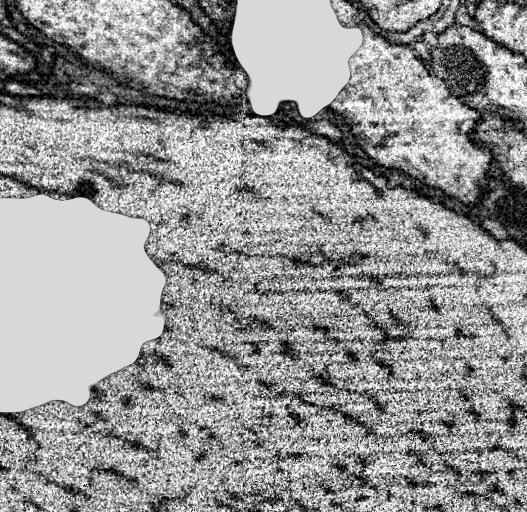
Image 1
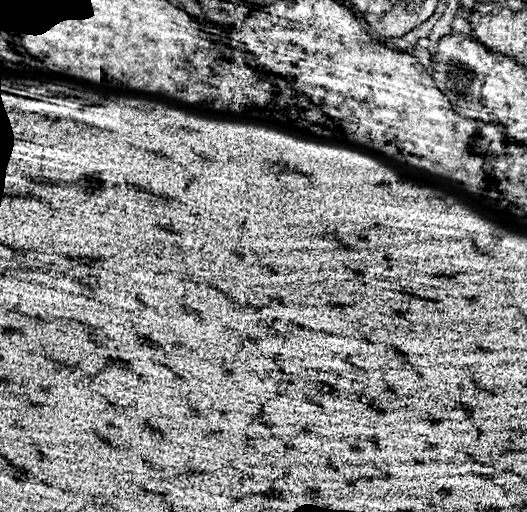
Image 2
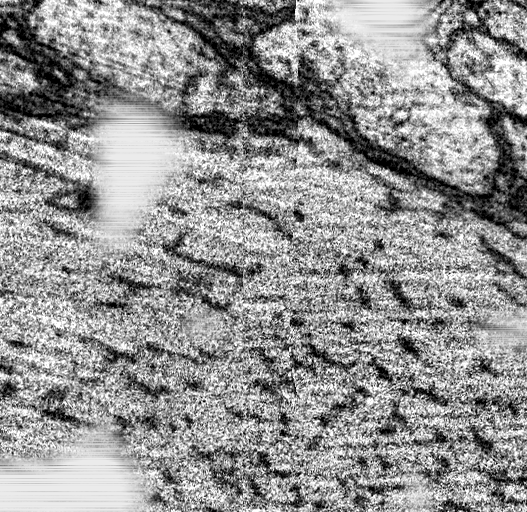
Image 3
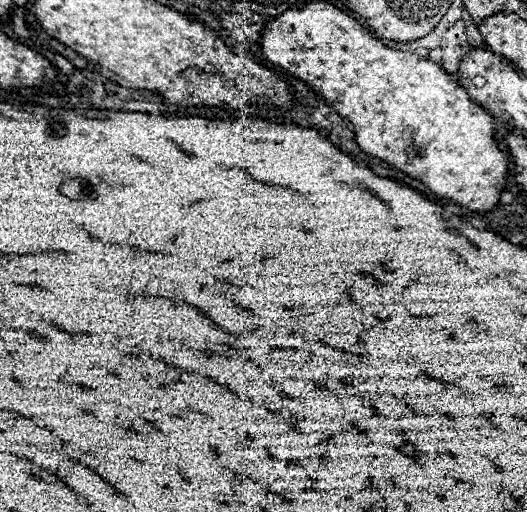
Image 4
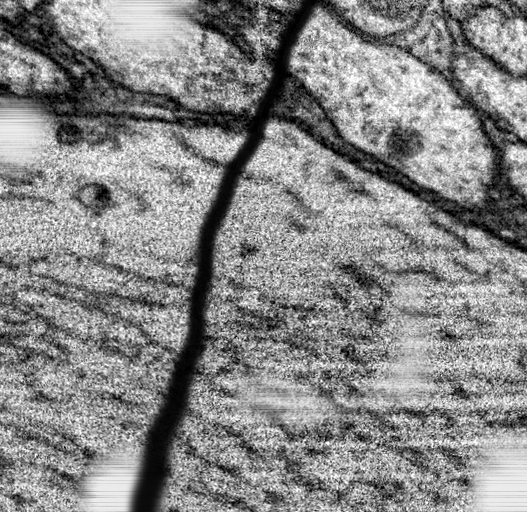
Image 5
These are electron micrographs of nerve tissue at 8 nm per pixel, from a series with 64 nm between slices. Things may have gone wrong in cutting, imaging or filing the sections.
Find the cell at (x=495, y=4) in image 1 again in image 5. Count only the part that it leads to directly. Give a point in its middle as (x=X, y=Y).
(x=510, y=42)

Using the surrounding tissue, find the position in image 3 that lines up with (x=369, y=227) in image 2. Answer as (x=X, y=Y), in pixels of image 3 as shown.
(x=366, y=246)

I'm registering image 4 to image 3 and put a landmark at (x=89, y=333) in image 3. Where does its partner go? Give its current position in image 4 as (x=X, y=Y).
(x=89, y=321)

